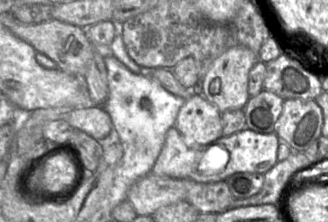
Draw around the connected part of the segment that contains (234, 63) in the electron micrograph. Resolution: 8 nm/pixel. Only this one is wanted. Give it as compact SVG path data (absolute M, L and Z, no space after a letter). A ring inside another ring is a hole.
M235 46L220 55L199 83L199 92L220 113L244 109L248 99L249 72L259 61L258 54Z

